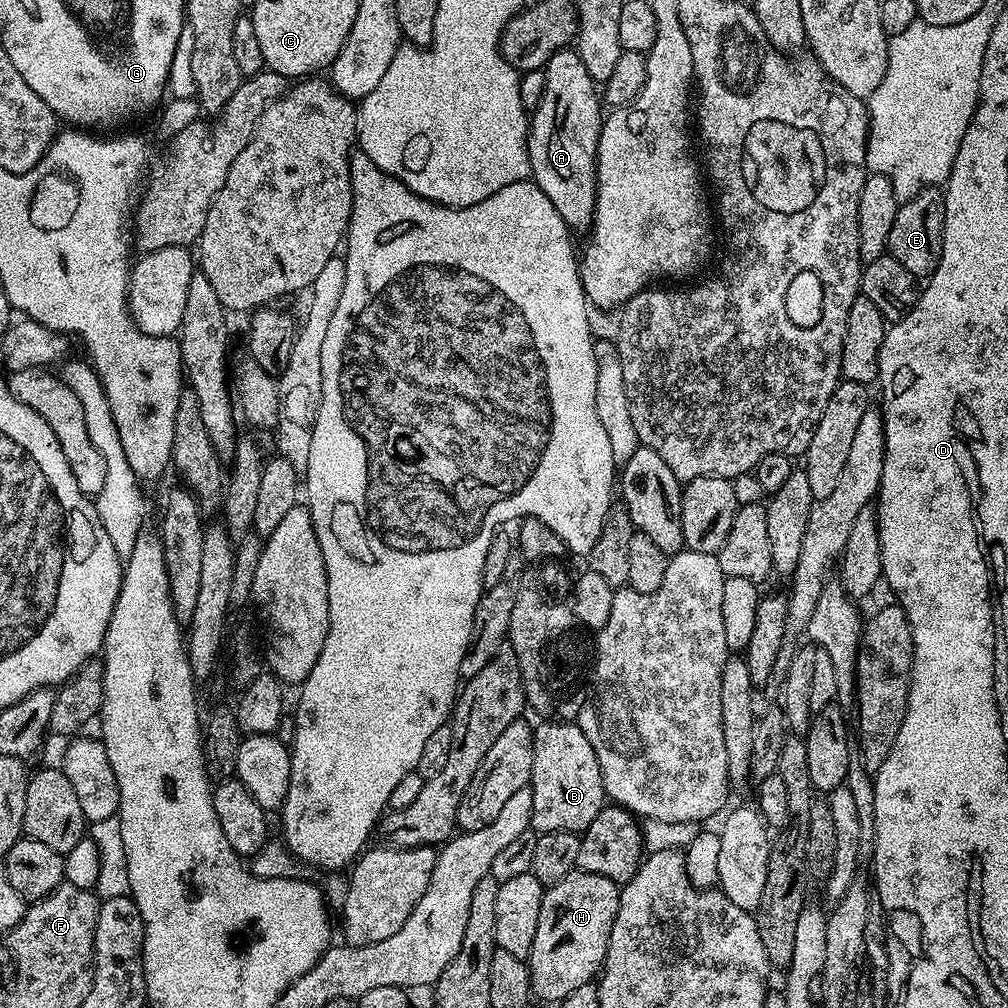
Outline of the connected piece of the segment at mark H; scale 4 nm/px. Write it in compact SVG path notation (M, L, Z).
M573 870L570 874L566 874L566 878L562 878L558 882L554 882L545 887L544 897L542 898L542 910L538 910L538 931L534 933L534 946L530 946L530 954L526 961L528 973L532 979L532 990L537 997L541 996L544 1000L559 1002L566 999L574 990L578 990L578 986L591 984L599 977L604 967L606 946L610 942L610 930L614 930L614 918L618 918L620 889L621 885L615 884L610 878L602 878L602 874L590 874L589 872L581 872L579 870Z

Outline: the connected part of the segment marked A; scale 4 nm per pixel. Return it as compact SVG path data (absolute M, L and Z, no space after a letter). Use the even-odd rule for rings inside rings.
M574 50L554 53L543 69L546 90L528 126L531 179L554 202L554 210L562 214L569 230L588 230L596 213L596 147L600 141L602 96L597 81L586 74L586 66Z

